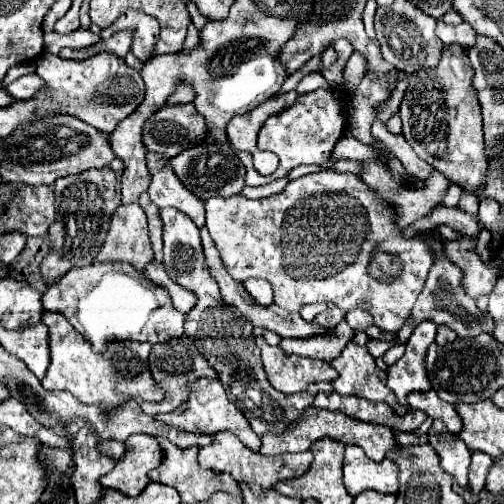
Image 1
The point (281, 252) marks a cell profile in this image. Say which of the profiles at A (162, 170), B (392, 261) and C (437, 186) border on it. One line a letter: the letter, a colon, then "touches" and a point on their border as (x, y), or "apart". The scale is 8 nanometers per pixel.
A: touches (204, 214)
B: touches (387, 252)
C: touches (381, 198)

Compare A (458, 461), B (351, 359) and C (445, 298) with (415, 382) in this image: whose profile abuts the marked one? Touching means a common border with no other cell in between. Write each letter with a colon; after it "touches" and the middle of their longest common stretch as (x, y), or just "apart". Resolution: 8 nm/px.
A: apart
B: touches (394, 393)
C: touches (426, 321)

